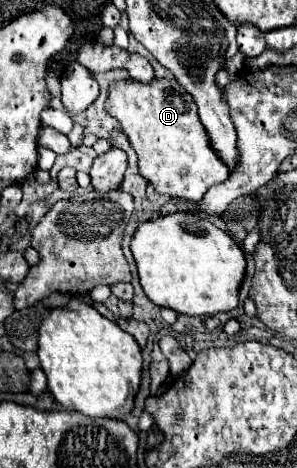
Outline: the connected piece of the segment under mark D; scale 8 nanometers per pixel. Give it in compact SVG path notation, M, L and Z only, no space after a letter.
M153 79L153 83L113 83L105 107L109 115L119 119L125 135L137 151L139 173L157 193L197 201L197 197L205 195L209 187L227 179L227 165L211 147L193 97L177 81Z

